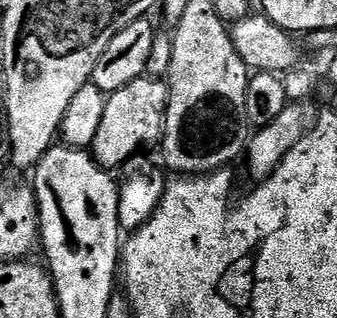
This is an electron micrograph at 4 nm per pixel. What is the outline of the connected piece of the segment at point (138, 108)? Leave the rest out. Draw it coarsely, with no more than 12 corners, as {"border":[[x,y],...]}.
{"border":[[141,77],[105,98],[90,154],[123,168],[161,142],[167,82]]}

